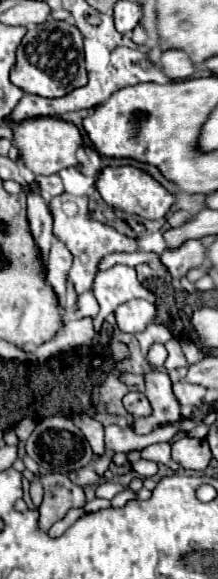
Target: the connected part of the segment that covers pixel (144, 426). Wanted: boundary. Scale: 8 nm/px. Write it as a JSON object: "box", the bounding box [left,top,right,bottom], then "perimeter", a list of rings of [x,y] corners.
{"box":[134,372,180,434],"perimeter":[[[146,372],[144,374],[144,394],[150,400],[154,412],[150,418],[140,418],[134,422],[136,434],[149,434],[152,430],[177,421],[180,418],[180,404],[172,394],[172,384],[166,372]]]}

